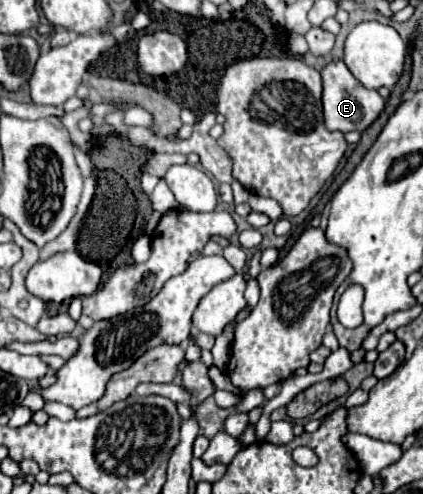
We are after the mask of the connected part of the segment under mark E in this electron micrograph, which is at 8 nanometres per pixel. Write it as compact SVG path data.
M333 61L323 67L321 71L323 77L323 115L325 115L325 127L329 131L365 131L383 111L385 101L377 91L365 89L347 69L343 61Z

